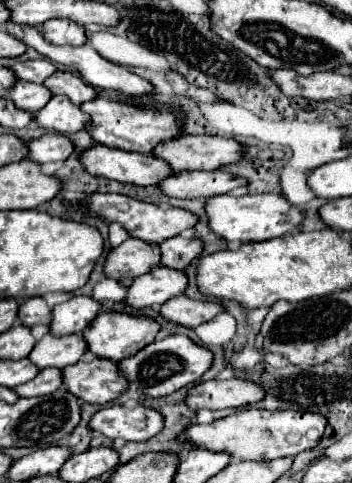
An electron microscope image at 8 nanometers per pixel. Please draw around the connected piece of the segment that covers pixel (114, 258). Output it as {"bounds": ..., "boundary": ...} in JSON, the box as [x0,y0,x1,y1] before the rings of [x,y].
{"bounds":[103,239,159,281],"boundary":[[[125,239],[119,247],[109,251],[103,273],[115,281],[131,281],[133,277],[149,273],[153,265],[159,265],[157,245],[149,245],[139,239]]]}

